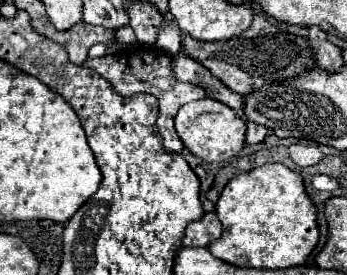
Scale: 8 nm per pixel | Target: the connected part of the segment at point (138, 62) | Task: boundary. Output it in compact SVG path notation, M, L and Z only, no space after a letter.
M133 46L133 48L125 48L119 56L103 56L103 58L87 58L83 62L85 68L95 70L97 74L101 74L105 80L109 80L109 84L113 86L113 90L117 90L117 94L121 96L129 96L129 94L153 94L157 98L159 104L159 118L157 118L157 128L161 132L163 138L163 146L165 150L171 152L181 152L185 146L181 142L181 138L175 132L175 114L179 112L181 106L193 102L193 100L201 100L205 98L205 90L193 84L185 84L185 82L177 82L173 72L171 72L171 56L161 52L155 46Z

